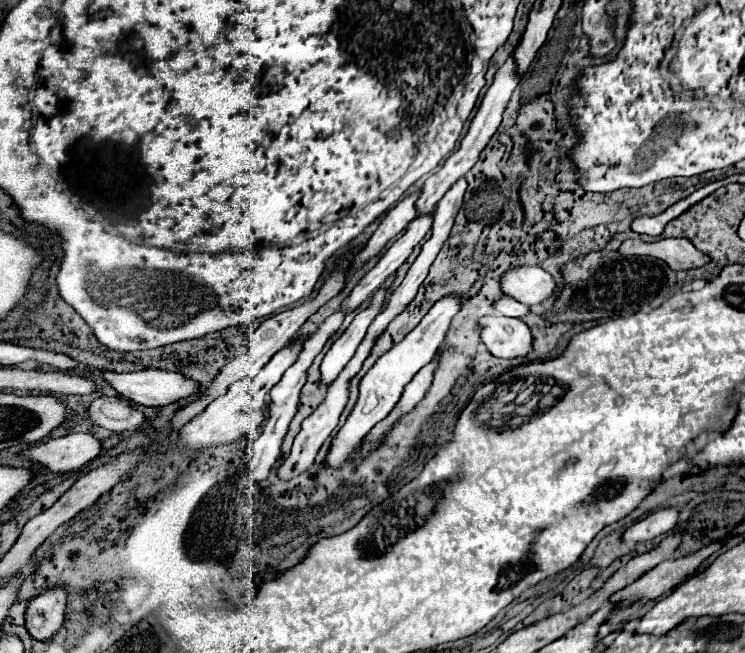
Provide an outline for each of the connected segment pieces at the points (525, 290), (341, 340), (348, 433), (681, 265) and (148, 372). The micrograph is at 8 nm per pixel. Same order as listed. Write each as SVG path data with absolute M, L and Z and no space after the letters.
M542 267L508 269L508 273L504 273L500 281L506 295L520 299L520 303L526 305L540 305L556 289L554 277Z
M390 277L372 297L372 305L364 311L360 311L354 321L350 323L350 327L332 343L332 347L326 351L324 359L322 359L322 365L320 365L320 385L330 385L338 373L346 367L346 363L354 357L360 341L364 339L366 335L366 329L368 325L372 323L372 319L382 311L384 307L384 295L386 295L386 289L392 285L392 279Z
M444 295L430 307L430 311L416 325L416 329L412 329L400 343L396 343L390 351L386 351L382 357L378 357L378 361L370 367L370 371L360 381L360 395L358 395L354 409L350 411L350 415L346 419L346 423L332 437L332 445L330 445L328 457L326 457L328 467L332 467L332 469L340 467L342 461L354 451L354 447L368 433L368 429L372 429L372 425L376 425L376 421L382 421L382 417L388 415L388 409L392 409L392 405L396 405L408 379L412 379L416 375L416 369L424 367L438 351L438 347L444 341L444 335L450 327L450 321L460 311L460 307L462 307L460 295Z
M672 237L672 239L660 239L654 243L644 243L640 239L628 239L620 247L620 253L624 255L650 255L656 259L662 259L670 265L670 269L686 271L694 267L704 267L710 263L710 257L702 251L698 251L690 239L686 237Z
M142 369L134 373L106 371L98 375L102 375L122 397L146 407L162 407L200 391L198 381L164 369Z

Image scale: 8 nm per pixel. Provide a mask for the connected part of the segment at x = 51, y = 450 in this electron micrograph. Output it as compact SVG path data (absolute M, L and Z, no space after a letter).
M92 435L88 437L66 437L66 439L50 439L44 445L36 445L34 449L24 451L24 457L38 461L48 471L74 471L84 463L94 459L100 453L100 441Z

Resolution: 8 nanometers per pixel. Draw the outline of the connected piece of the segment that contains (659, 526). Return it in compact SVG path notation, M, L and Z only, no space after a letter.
M668 507L668 509L660 509L650 513L648 517L644 517L642 521L636 521L634 525L630 525L624 533L622 533L622 541L624 543L642 543L642 541L650 541L658 535L664 535L668 531L674 529L678 521L678 509Z

